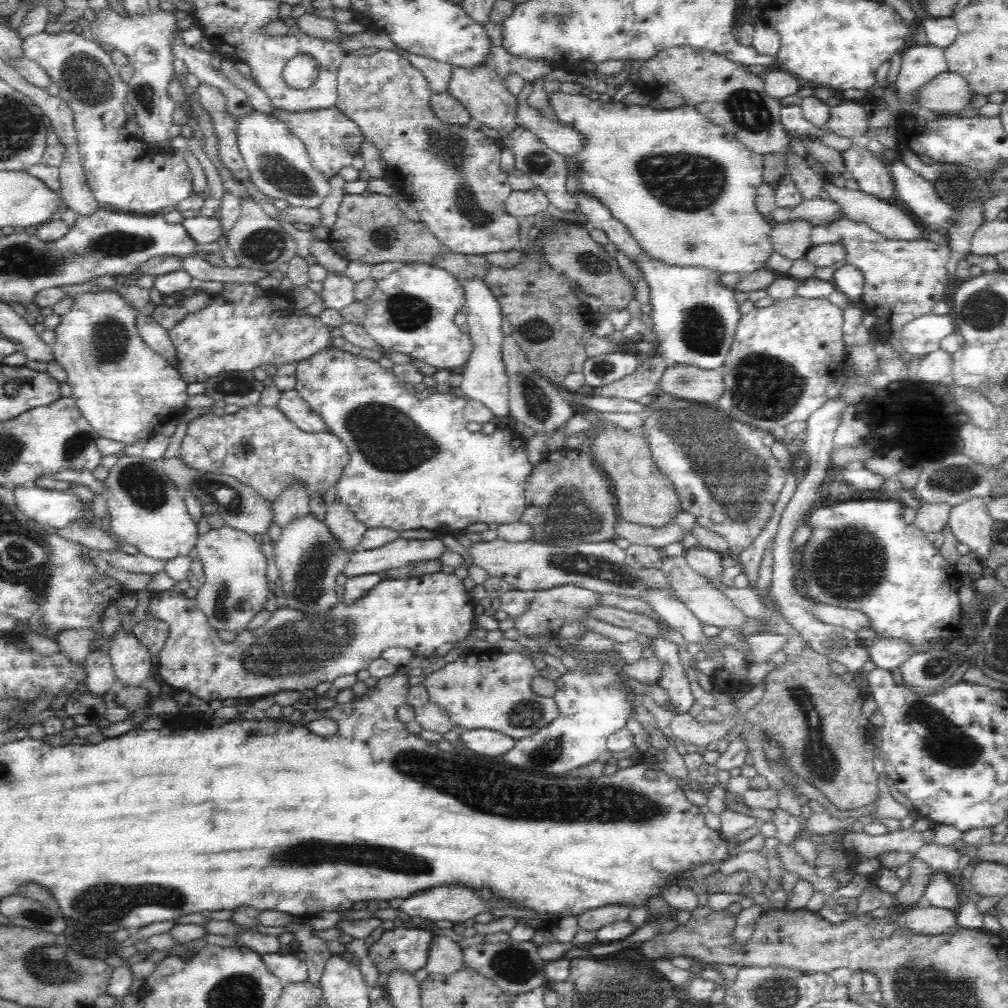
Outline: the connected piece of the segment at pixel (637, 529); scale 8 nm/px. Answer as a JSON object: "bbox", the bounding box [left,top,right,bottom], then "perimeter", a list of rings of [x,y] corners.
{"bbox":[615,518,688,548],"perimeter":[[[619,518],[615,524],[615,537],[626,538],[630,541],[630,544],[637,544],[638,546],[662,548],[682,540],[686,535],[688,535],[687,532],[675,522],[670,522],[660,528],[654,528],[634,524]]]}

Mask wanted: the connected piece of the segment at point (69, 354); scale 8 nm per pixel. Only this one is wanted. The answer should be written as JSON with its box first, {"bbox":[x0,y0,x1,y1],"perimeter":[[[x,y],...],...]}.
{"bbox":[51,291,190,446],"perimeter":[[[116,291],[84,292],[73,298],[73,302],[74,304],[72,304],[70,311],[60,315],[60,321],[55,326],[56,342],[51,347],[51,351],[53,352],[53,359],[66,371],[65,382],[67,382],[72,389],[71,398],[76,403],[81,416],[87,420],[87,423],[100,437],[130,446],[134,444],[134,442],[150,437],[156,432],[158,427],[166,424],[166,422],[180,420],[181,416],[186,412],[186,401],[190,398],[187,394],[187,386],[189,384],[180,377],[178,369],[175,369],[163,355],[152,350],[151,347],[144,342],[136,326],[136,309],[130,307]]]}

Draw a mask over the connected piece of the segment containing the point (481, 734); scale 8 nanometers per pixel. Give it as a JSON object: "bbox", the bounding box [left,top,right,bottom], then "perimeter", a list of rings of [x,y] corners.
{"bbox":[461,729,516,756],"perimeter":[[[487,729],[464,731],[461,740],[472,752],[482,756],[506,754],[508,750],[512,750],[516,742],[506,734]]]}

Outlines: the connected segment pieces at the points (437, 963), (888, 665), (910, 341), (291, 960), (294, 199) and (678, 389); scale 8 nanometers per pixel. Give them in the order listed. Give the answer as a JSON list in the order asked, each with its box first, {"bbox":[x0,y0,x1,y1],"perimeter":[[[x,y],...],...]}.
[{"bbox":[425,935,465,974],"perimeter":[[[436,935],[428,948],[425,968],[428,974],[456,974],[465,965],[462,948],[450,937]]]},{"bbox":[867,638,917,672],"perimeter":[[[902,638],[875,639],[872,646],[867,648],[870,661],[882,670],[892,672],[898,669],[908,658],[917,654],[910,642]]]},{"bbox":[899,312,956,358],"perimeter":[[[930,312],[907,322],[899,341],[910,356],[922,358],[940,349],[942,339],[952,332],[956,330],[951,314],[938,315]]]},{"bbox":[261,954,308,987],"perimeter":[[[263,954],[261,958],[267,969],[279,978],[283,987],[308,980],[306,961],[296,957],[296,954]]]},{"bbox":[236,112,332,208],"perimeter":[[[250,112],[236,118],[238,149],[250,180],[260,192],[274,199],[284,199],[290,206],[316,208],[332,192],[330,182],[312,167],[304,144],[284,123],[262,112]]]},{"bbox":[659,364,723,404],"perimeter":[[[682,364],[670,366],[662,374],[659,394],[672,394],[680,400],[716,404],[722,398],[723,369],[702,370]]]}]

